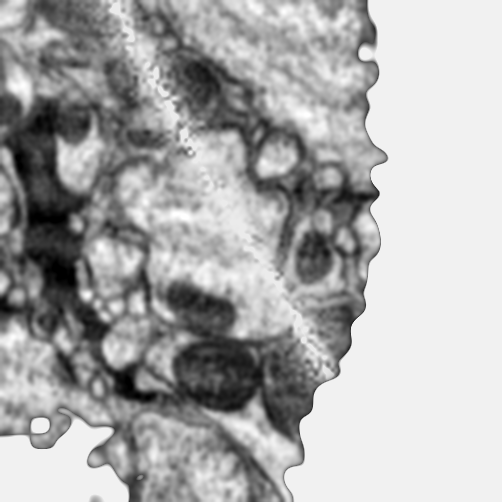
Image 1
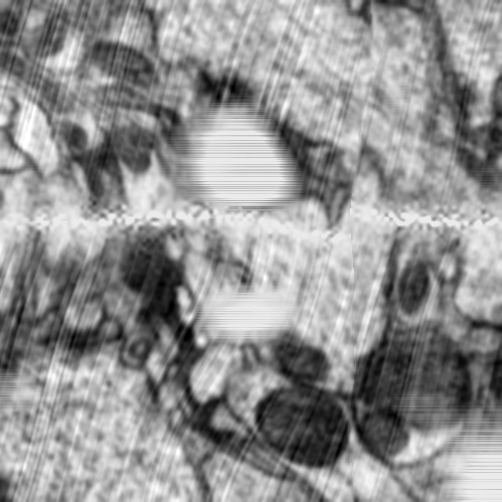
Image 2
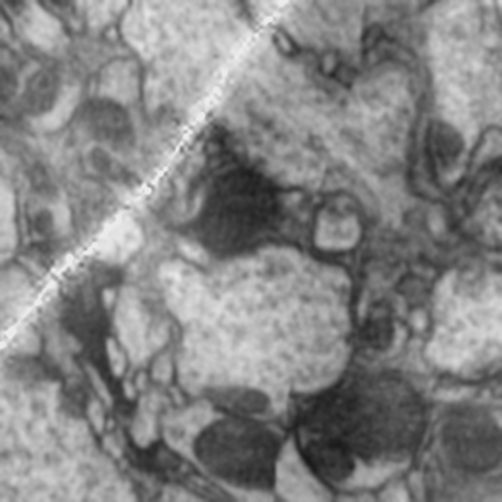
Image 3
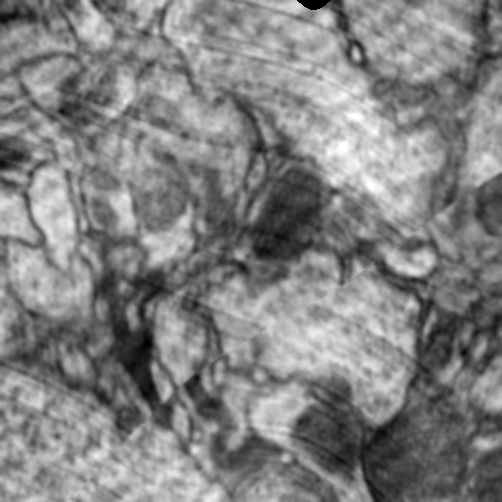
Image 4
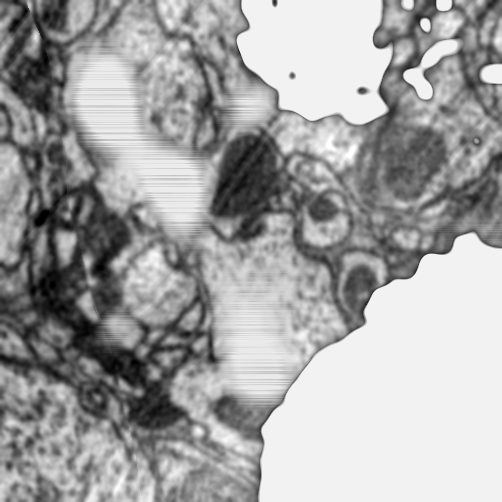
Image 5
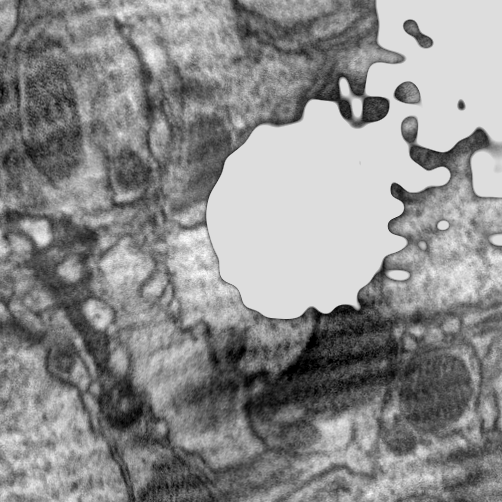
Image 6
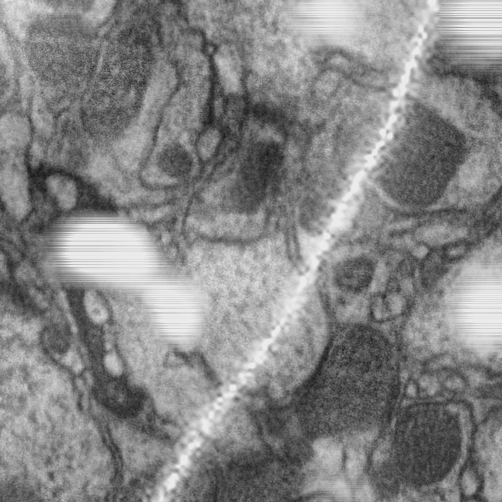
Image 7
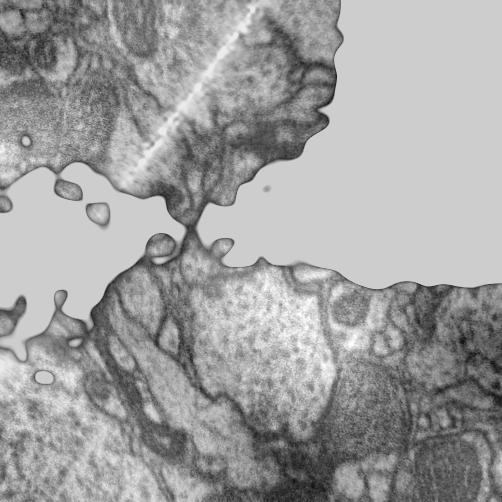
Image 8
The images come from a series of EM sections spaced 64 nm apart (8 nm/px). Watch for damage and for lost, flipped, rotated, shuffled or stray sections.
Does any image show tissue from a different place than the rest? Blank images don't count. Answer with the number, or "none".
none

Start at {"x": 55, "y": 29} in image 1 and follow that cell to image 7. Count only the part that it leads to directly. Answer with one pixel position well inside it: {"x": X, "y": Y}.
{"x": 173, "y": 161}

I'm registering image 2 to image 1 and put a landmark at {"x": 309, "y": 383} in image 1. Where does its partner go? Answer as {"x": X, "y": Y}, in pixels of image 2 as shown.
{"x": 395, "y": 403}

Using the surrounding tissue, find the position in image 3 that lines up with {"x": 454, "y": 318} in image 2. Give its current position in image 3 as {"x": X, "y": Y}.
{"x": 420, "y": 370}

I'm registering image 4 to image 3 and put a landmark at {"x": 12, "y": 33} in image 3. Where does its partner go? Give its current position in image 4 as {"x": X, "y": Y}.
{"x": 76, "y": 43}

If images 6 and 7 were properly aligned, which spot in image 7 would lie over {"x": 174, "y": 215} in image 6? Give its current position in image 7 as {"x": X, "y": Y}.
{"x": 196, "y": 217}

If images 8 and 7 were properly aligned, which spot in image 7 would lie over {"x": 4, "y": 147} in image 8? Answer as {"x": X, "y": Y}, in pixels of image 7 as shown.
{"x": 39, "y": 85}

